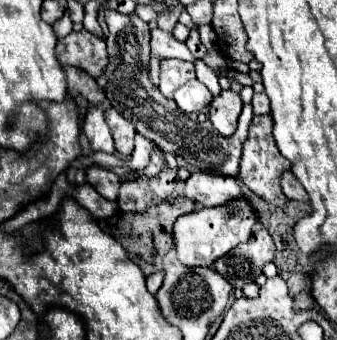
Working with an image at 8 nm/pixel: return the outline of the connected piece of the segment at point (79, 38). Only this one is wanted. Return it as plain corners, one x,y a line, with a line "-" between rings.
88,30
70,32
66,38
58,40
56,58
60,64
76,66
92,74
92,78
98,78
108,64
106,42

